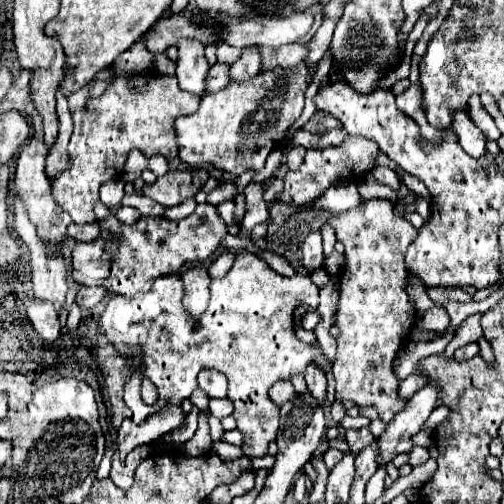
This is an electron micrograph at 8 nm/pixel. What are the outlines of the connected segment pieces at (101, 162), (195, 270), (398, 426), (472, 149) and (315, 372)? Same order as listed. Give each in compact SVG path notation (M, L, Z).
M119 74L107 84L101 96L91 96L89 86L85 86L73 92L67 100L75 122L69 142L69 166L51 180L51 194L73 222L97 220L93 208L99 200L99 188L107 180L123 174L127 156L133 148L141 150L145 156L159 152L173 160L177 156L177 134L173 122L177 116L193 114L199 106L199 96L183 92L177 86L177 76L157 74Z
M197 264L191 266L187 270L183 270L181 274L183 282L185 282L185 296L183 296L183 304L187 308L187 312L195 318L199 318L209 304L209 284L207 284L207 268Z
M433 382L425 384L421 390L413 394L413 398L407 402L405 410L397 414L379 438L379 466L391 462L397 454L409 452L413 448L411 436L421 430L433 408L437 406L437 398L441 396L441 390L433 386Z
M455 112L453 114L453 130L457 132L459 144L461 148L473 156L473 158L481 158L487 154L485 148L485 134L473 124L473 120L467 116L467 112Z
M309 366L305 372L305 380L307 380L307 388L313 394L313 398L323 406L325 404L325 396L327 396L327 380L323 376L323 372L317 366Z

